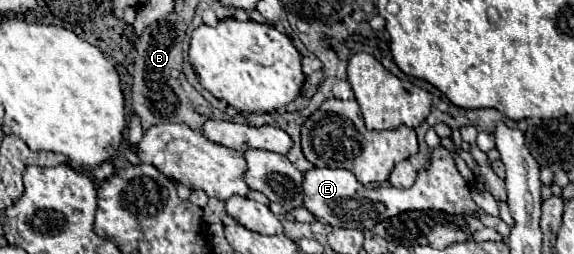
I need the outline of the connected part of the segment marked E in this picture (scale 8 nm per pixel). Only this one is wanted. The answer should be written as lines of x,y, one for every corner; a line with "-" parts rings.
444,147
432,151
432,161
428,163
426,171
420,171
416,183
408,189
394,189
388,185
364,187
348,169
314,167
304,173
302,191
304,191
302,205
316,219
326,221
334,229
336,227
374,229
376,223
382,223
384,219
390,219
402,211
412,211
412,209
438,209
450,215
464,215
464,217
478,213
478,207
470,197
468,183
458,173
450,151

